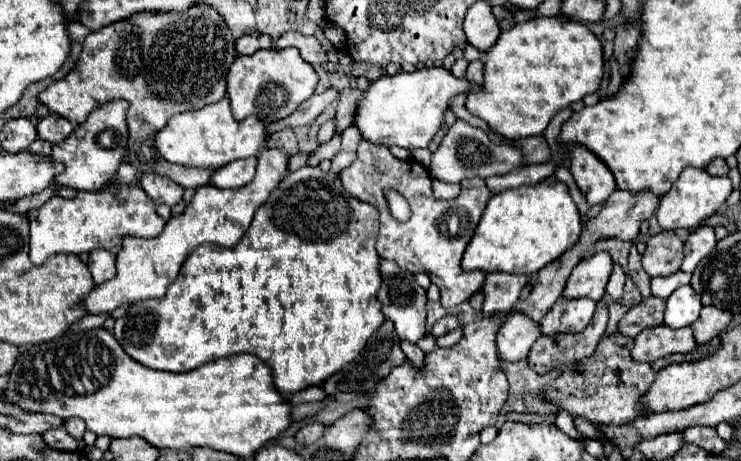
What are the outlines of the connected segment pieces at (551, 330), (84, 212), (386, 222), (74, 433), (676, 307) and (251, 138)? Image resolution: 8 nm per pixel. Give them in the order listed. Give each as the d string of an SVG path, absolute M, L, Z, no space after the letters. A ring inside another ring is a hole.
M558 298L558 302L540 322L540 330L544 330L546 336L556 336L562 332L578 334L588 326L596 310L594 306L596 302L590 298L574 298L574 300Z
M138 184L122 188L104 188L100 192L78 192L76 198L66 200L60 196L50 198L44 206L26 212L30 222L30 258L36 266L46 264L58 254L88 254L96 248L118 254L126 236L156 238L164 220L156 214L154 202L144 194Z
M362 140L358 146L358 158L340 172L342 184L348 194L356 196L362 202L368 202L380 212L380 234L376 250L380 258L396 262L402 270L424 272L430 276L432 284L440 288L440 304L448 310L456 308L464 300L470 300L472 294L482 290L484 272L464 272L462 256L470 244L474 230L480 222L480 216L490 200L490 190L484 180L472 178L472 182L462 182L462 192L458 198L444 202L432 196L432 178L428 170L416 160L396 160L386 146L376 146L368 140ZM386 190L396 190L408 202L412 216L406 222L392 218Z
M68 418L66 424L64 424L64 428L66 428L66 432L68 432L72 438L82 440L82 434L84 434L84 430L86 430L86 424L84 424L80 418Z
M680 286L666 300L664 324L668 324L670 328L690 326L700 316L700 310L702 310L700 294L696 294L692 286Z
M222 98L216 104L208 104L196 112L176 114L168 120L168 126L156 134L156 150L172 164L190 168L218 170L234 160L256 156L266 142L266 126L260 118L248 116L242 122L234 120L230 112L230 100Z

